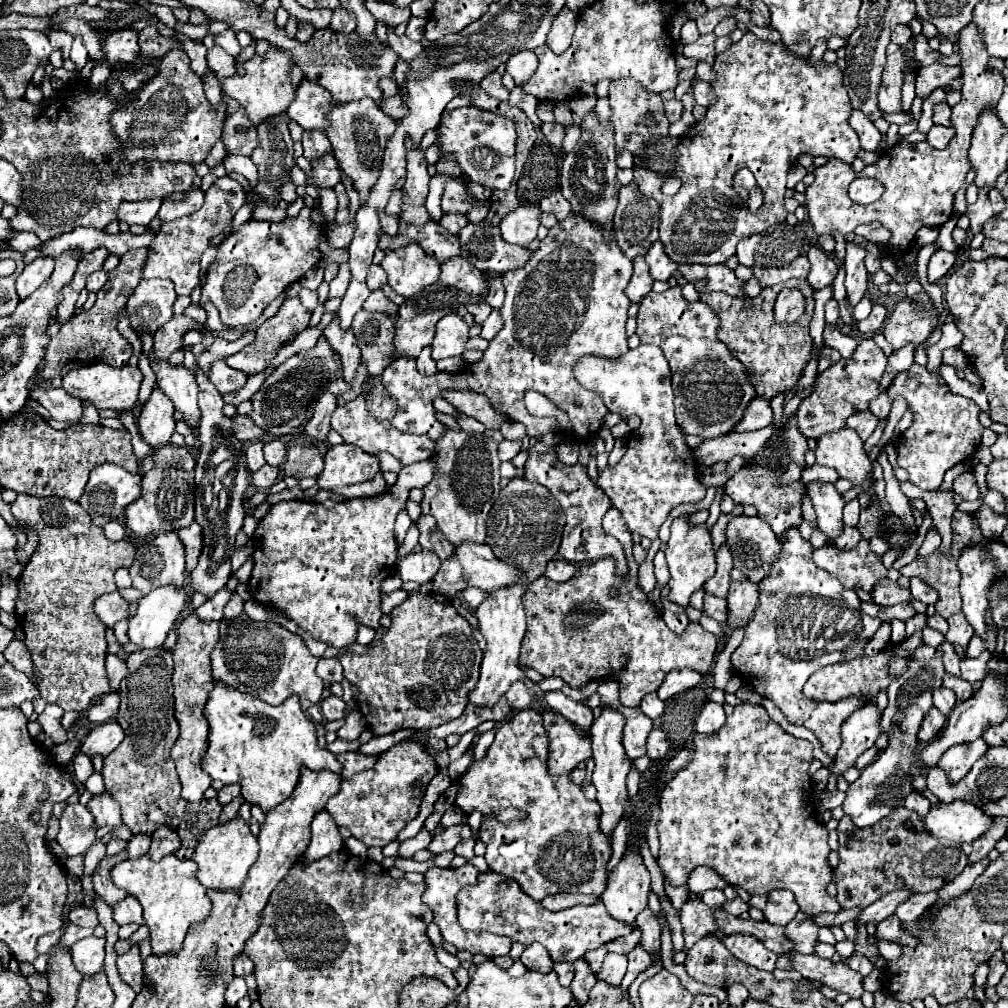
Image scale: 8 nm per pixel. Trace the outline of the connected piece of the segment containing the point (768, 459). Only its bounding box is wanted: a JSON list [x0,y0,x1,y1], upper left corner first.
[725,456,805,538]

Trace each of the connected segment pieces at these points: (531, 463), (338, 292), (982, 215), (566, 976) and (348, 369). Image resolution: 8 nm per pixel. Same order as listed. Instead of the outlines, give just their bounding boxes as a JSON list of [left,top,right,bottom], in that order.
[[525,442,627,578],[329,264,351,298],[965,188,993,234],[553,962,573,986],[323,320,361,384]]

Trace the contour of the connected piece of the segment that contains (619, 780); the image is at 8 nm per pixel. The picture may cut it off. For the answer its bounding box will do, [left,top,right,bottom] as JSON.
[591,708,631,836]

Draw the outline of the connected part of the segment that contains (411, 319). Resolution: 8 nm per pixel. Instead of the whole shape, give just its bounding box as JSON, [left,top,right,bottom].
[393,258,487,360]

